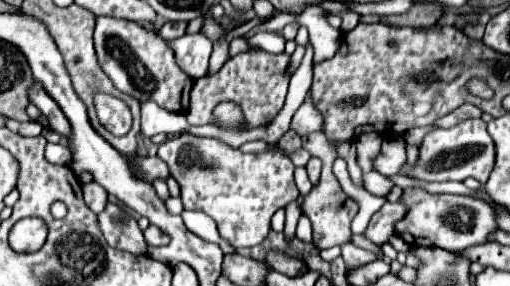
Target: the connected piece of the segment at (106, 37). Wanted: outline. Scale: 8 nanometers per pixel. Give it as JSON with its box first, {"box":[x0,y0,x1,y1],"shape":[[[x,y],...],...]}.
{"box":[94,16,194,112],"shape":[[[98,16],[94,28],[94,48],[102,70],[120,92],[130,94],[136,100],[154,100],[158,106],[170,112],[186,112],[194,80],[190,80],[190,76],[178,68],[172,52],[158,34],[146,32],[138,22]]]}

